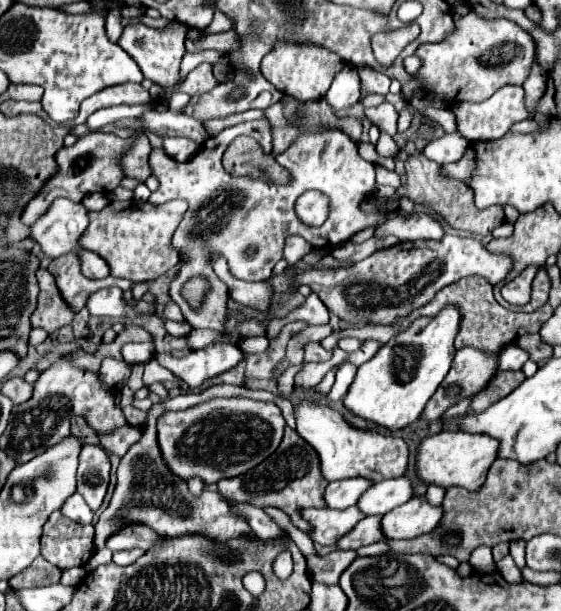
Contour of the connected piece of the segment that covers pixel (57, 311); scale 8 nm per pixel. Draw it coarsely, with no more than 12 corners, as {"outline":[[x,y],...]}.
{"outline":[[40,269],[32,325],[52,333],[76,311],[62,299],[52,273]]}

